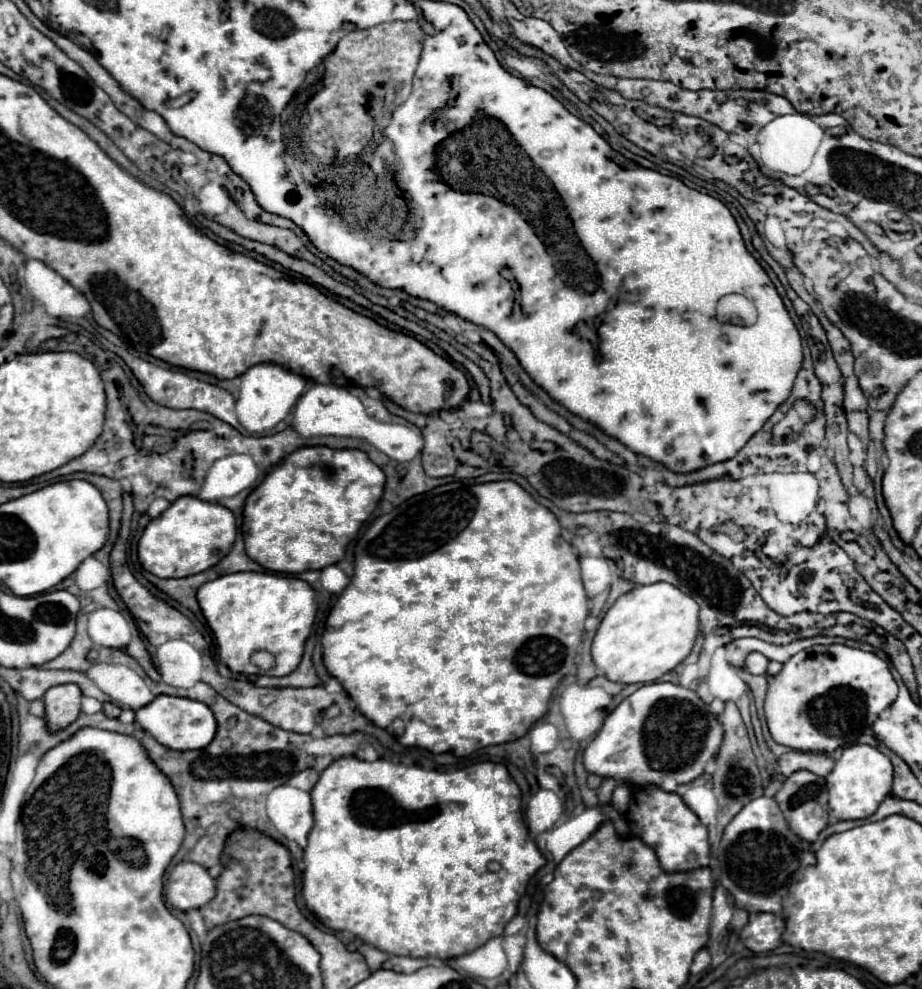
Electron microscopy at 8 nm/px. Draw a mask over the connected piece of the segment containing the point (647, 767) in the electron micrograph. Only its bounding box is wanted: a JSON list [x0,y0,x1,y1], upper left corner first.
[583,682,723,786]

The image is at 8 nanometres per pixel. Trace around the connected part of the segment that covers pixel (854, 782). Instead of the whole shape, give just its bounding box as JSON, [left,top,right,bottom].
[827,744,893,820]

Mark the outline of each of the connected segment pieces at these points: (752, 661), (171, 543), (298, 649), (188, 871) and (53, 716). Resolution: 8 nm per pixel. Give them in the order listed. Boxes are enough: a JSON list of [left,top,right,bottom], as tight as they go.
[[745,652,769,674],[139,496,237,578],[197,572,317,676],[165,862,215,910],[45,684,81,730]]

